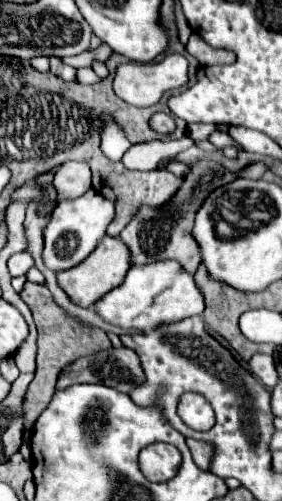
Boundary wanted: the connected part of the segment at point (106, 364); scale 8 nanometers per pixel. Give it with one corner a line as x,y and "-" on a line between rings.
111,347
109,351
97,351
69,363
57,379
57,389
65,389
75,383
99,383
121,393
129,393
143,381
137,355
125,347

